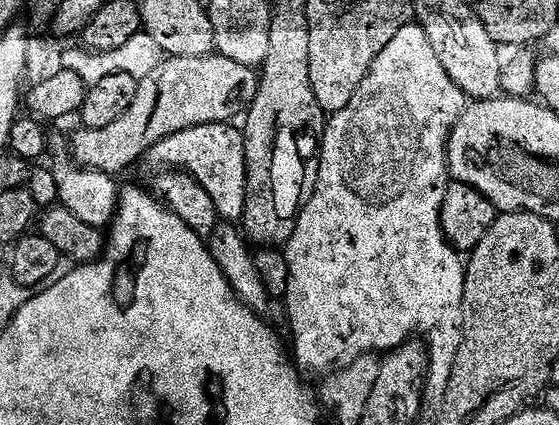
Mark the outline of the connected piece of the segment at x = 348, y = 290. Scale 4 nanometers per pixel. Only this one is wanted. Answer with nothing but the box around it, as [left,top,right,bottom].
[285,22,468,401]

